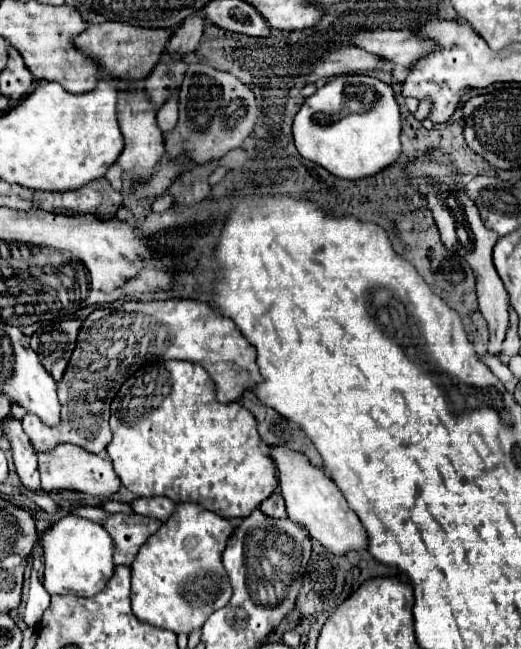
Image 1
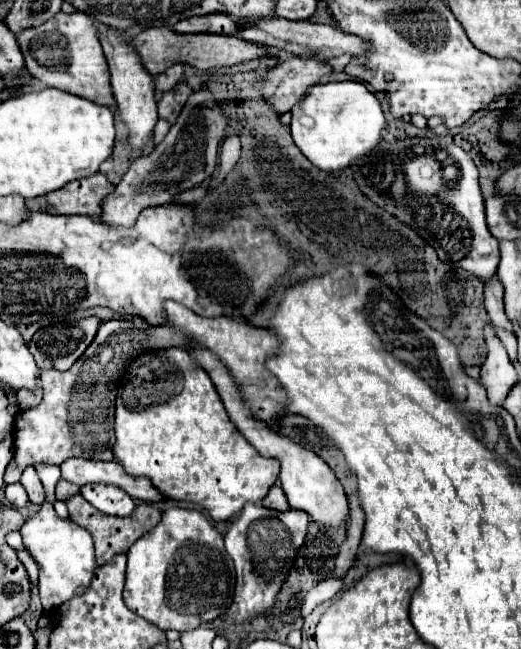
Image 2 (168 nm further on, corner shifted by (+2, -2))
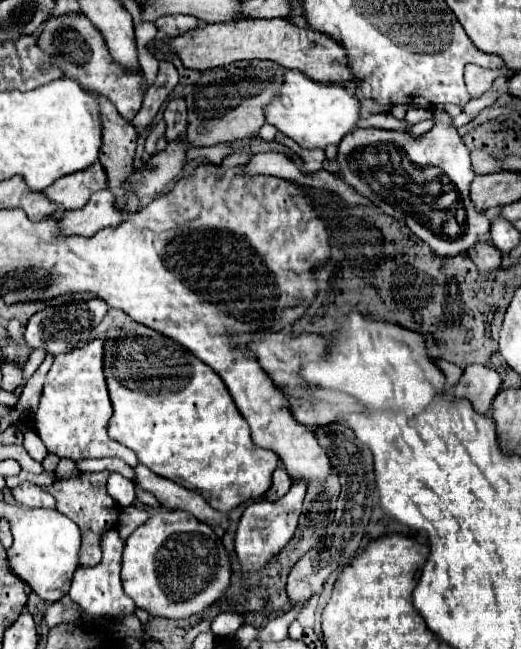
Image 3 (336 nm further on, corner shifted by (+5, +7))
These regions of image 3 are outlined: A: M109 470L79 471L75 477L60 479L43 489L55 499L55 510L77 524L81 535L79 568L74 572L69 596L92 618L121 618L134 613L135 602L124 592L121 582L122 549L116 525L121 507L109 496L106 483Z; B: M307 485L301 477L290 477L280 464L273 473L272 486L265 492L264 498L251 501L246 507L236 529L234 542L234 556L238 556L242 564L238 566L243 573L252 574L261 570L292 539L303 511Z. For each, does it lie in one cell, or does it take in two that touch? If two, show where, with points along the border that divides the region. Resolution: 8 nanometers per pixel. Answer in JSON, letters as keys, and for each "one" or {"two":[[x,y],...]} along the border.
{"A":{"two":[[115,526],[108,527],[99,536],[100,560],[95,565],[79,566]]},"B":{"two":[[292,478],[291,484],[283,495],[275,500],[264,498]]}}

